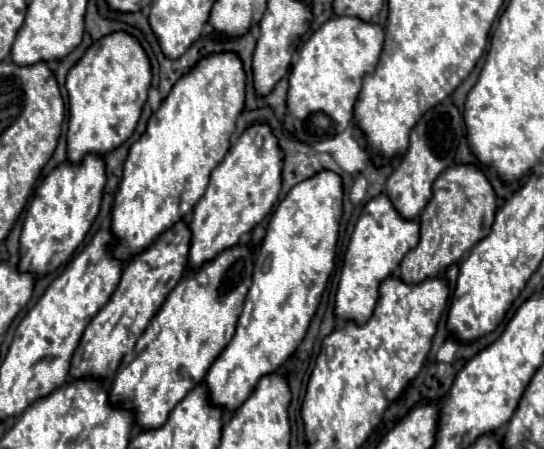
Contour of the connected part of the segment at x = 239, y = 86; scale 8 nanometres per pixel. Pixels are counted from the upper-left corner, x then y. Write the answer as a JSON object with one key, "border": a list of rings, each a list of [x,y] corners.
{"border":[[[232,51],[210,53],[202,57],[186,75],[174,83],[160,109],[148,119],[144,135],[130,147],[130,153],[124,161],[124,177],[118,185],[112,209],[112,233],[118,241],[114,247],[116,257],[128,261],[132,255],[144,251],[162,231],[192,213],[194,205],[208,187],[210,173],[230,149],[230,137],[236,131],[236,119],[244,109],[244,99],[246,71],[242,59]]]}

